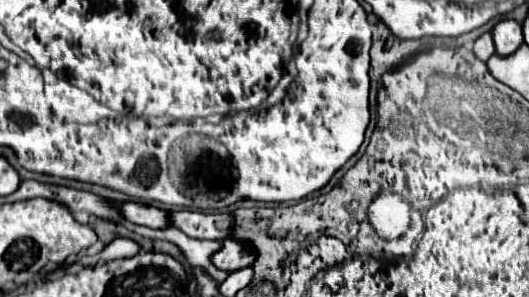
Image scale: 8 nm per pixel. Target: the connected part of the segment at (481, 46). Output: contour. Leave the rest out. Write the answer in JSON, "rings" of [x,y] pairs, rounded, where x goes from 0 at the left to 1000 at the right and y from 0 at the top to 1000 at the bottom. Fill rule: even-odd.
{"rings":[[[915,111],[915,118],[907,118],[896,138],[896,185],[907,205],[922,205],[934,185],[934,172],[938,172],[938,158],[934,158],[934,138],[930,138],[930,118],[926,111]]]}

